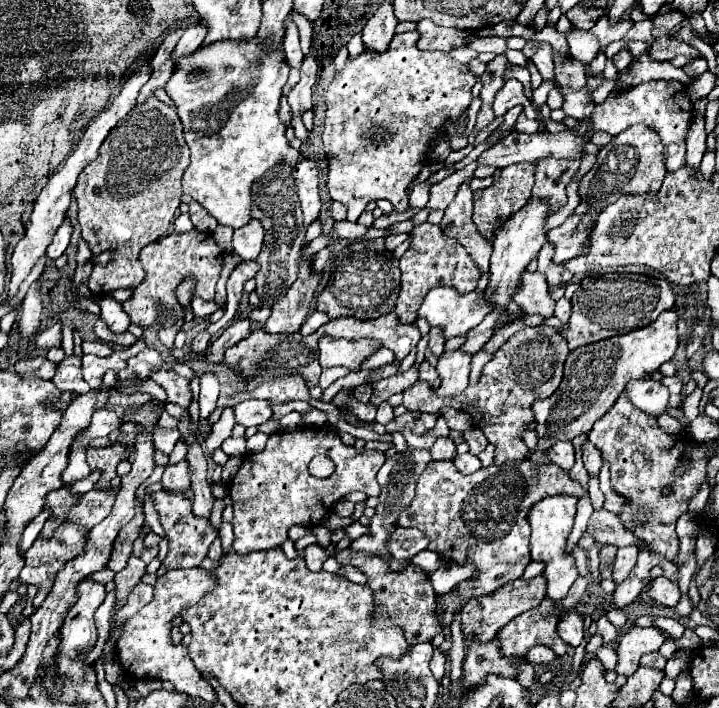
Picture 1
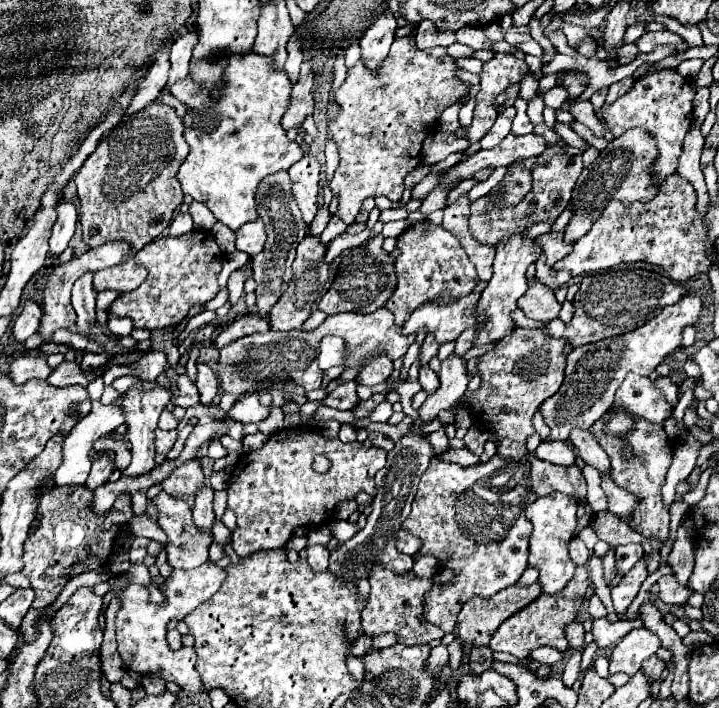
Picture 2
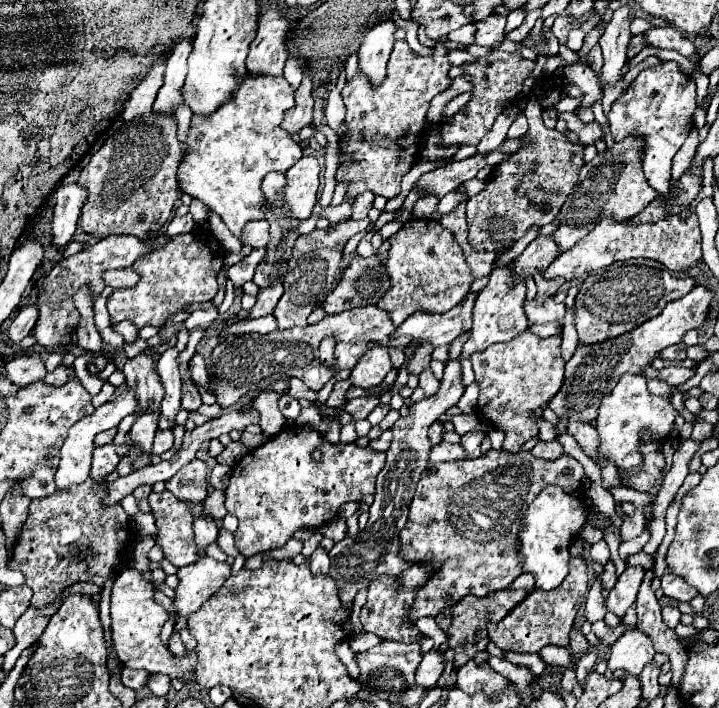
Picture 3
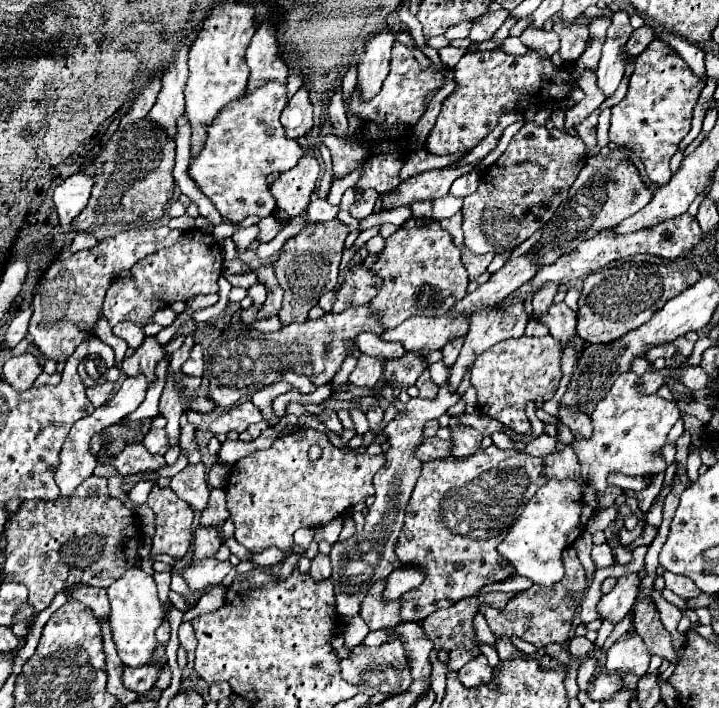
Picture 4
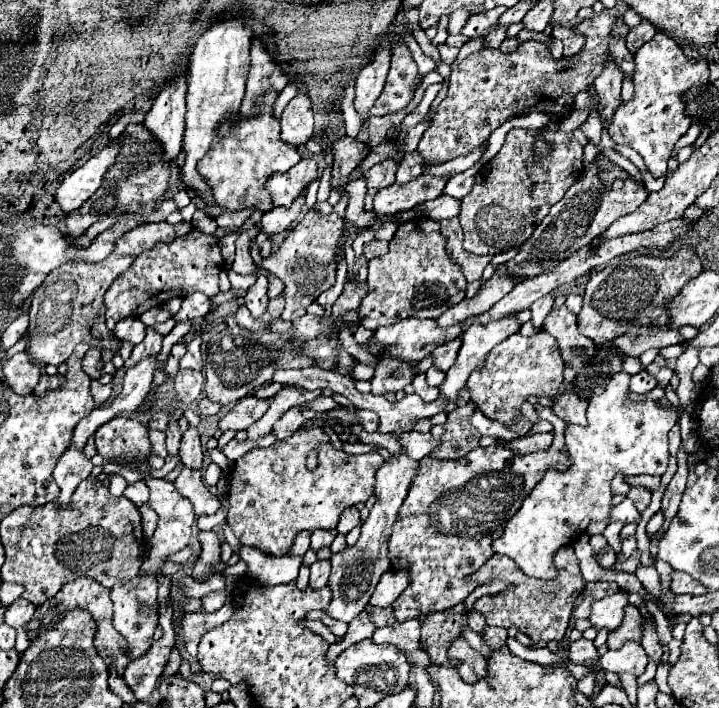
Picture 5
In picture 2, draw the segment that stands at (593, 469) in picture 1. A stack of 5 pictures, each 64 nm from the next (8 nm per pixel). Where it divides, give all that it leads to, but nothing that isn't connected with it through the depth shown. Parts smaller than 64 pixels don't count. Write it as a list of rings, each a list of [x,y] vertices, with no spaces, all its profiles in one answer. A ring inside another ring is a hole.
[[[576,428],[576,432],[572,432],[570,440],[572,440],[574,446],[580,450],[580,456],[584,458],[584,462],[588,462],[590,466],[598,468],[600,474],[610,474],[610,460],[608,460],[608,454],[600,448],[598,440],[592,436],[590,430]]]

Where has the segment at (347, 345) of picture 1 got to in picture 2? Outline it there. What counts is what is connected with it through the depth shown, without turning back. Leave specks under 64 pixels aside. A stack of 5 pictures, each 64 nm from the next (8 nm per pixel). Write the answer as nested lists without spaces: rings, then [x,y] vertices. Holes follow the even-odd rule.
[[[324,336],[318,352],[320,352],[318,360],[320,360],[322,370],[328,370],[332,366],[340,366],[344,360],[344,340],[336,338],[336,336]]]

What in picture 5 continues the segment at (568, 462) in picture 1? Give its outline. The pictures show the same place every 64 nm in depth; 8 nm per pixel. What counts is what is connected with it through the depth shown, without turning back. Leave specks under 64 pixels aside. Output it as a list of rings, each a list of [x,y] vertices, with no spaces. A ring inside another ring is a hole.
[[[540,432],[540,434],[528,434],[528,436],[520,436],[520,438],[502,442],[502,446],[516,454],[530,454],[530,452],[546,450],[552,444],[552,438],[554,438],[552,432]]]

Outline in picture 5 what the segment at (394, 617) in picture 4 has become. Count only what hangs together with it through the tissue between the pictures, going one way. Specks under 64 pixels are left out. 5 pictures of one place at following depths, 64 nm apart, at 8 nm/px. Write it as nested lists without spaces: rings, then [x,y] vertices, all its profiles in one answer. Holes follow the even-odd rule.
[[[366,606],[366,610],[372,614],[372,622],[380,628],[380,626],[388,626],[388,624],[394,624],[394,614],[392,614],[392,608],[376,608],[376,606]]]

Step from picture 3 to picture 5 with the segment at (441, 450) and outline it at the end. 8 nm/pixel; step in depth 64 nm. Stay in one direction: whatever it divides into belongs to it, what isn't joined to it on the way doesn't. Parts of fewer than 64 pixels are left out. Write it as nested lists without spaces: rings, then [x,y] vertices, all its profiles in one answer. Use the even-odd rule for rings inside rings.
[[[398,432],[396,440],[400,442],[400,446],[404,446],[406,454],[414,460],[420,460],[420,458],[428,456],[438,444],[436,438],[432,438],[430,434],[420,434],[420,432],[408,432],[408,434]]]

